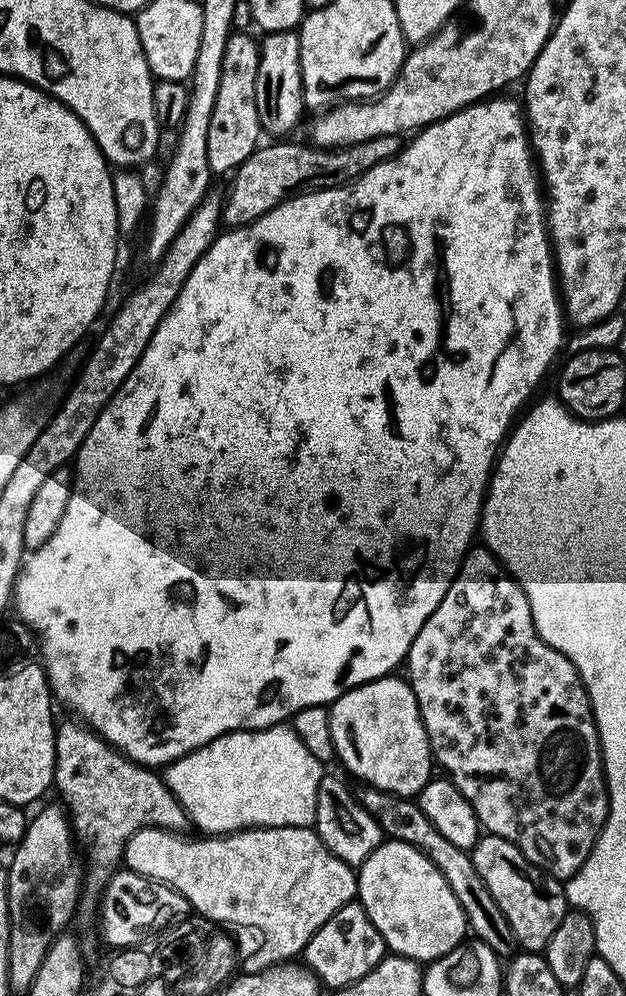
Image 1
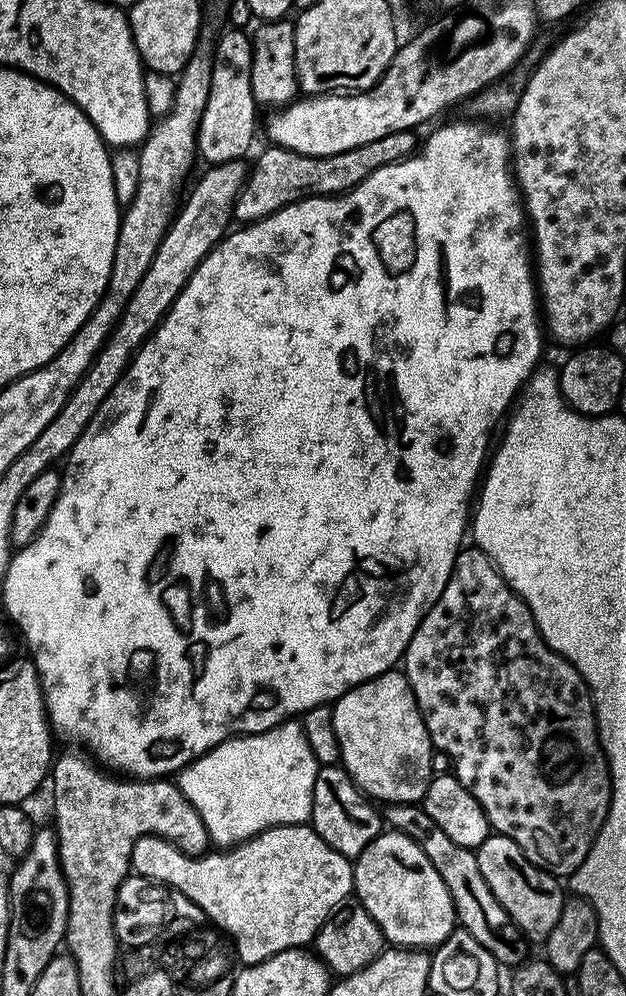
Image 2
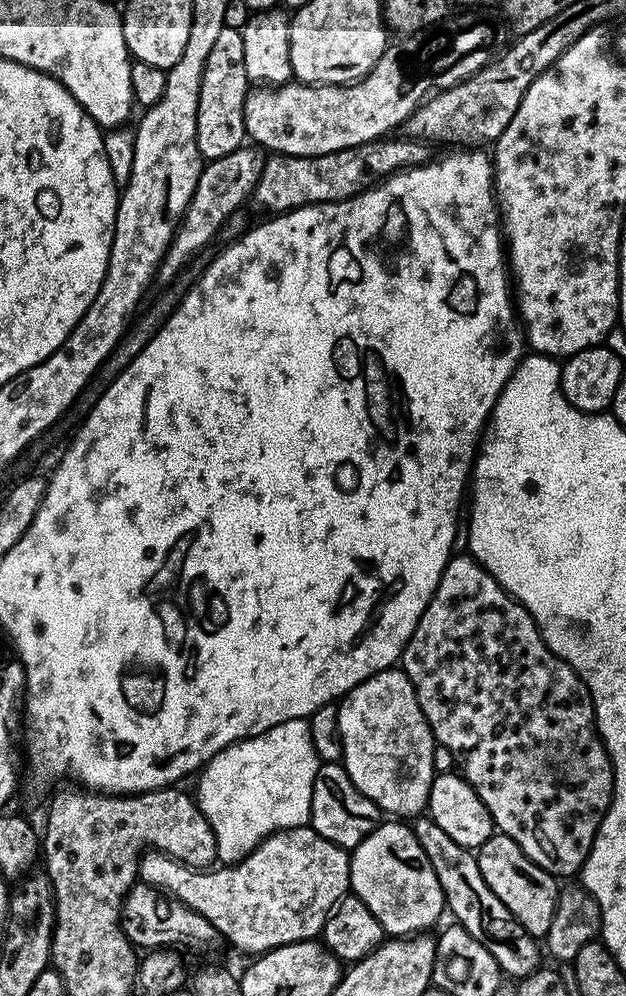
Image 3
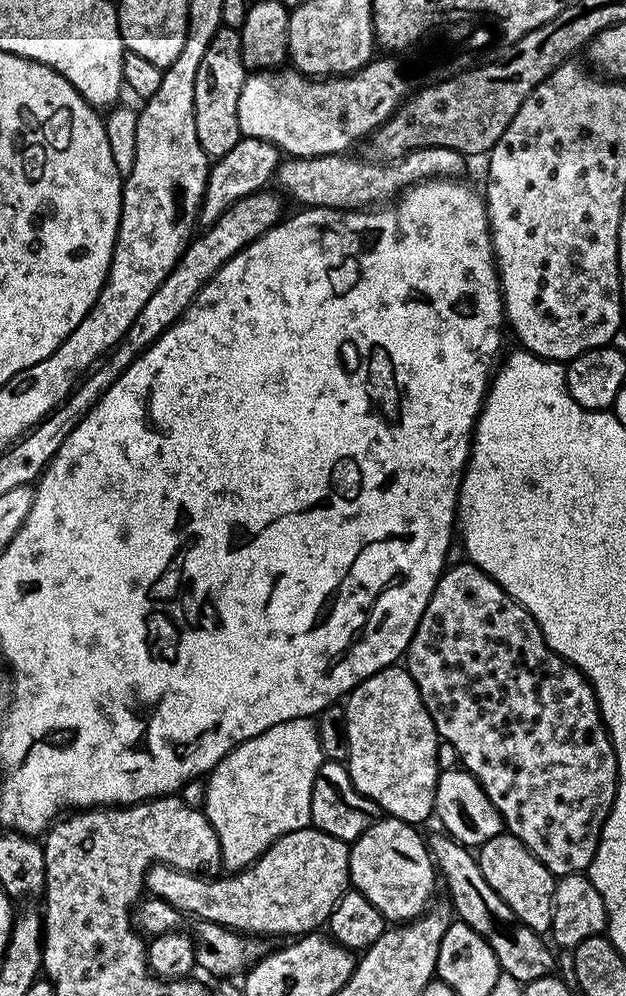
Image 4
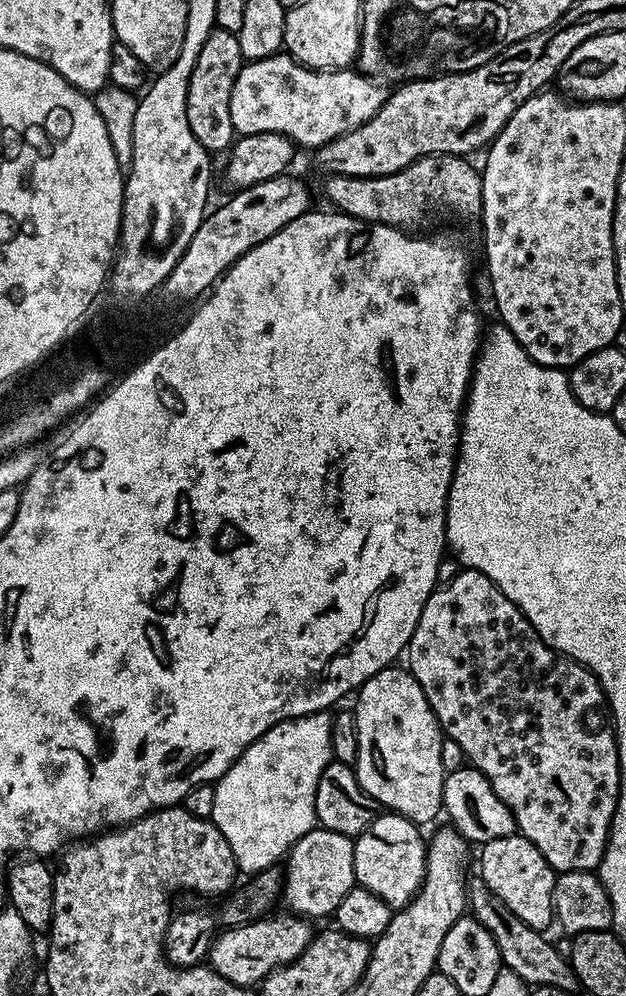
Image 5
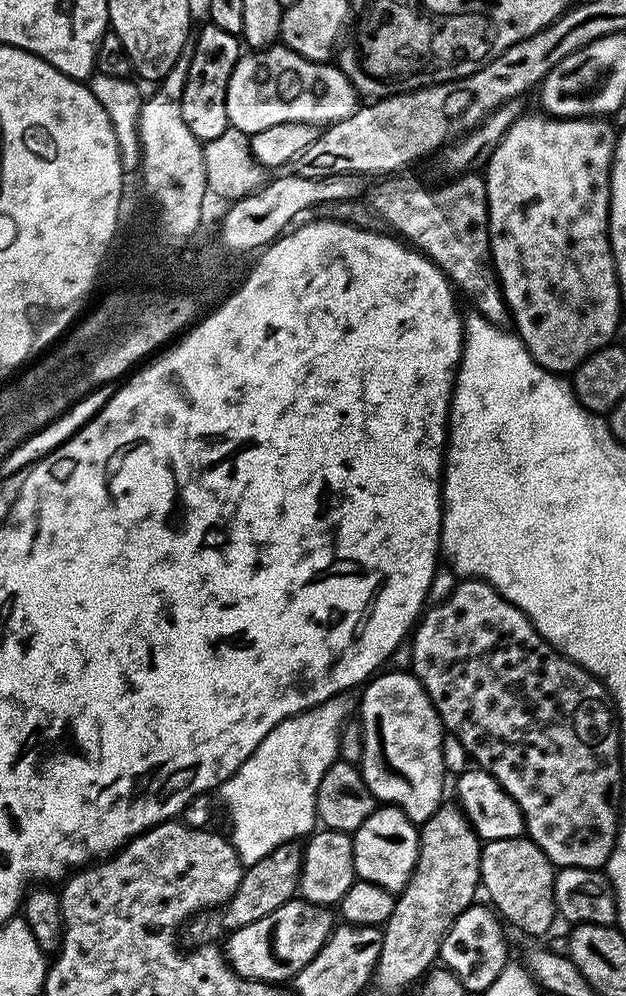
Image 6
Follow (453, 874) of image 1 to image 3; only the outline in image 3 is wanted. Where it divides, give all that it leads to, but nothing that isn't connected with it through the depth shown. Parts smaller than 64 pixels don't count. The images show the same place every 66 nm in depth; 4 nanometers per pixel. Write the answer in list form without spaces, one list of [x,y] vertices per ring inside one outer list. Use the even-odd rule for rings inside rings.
[[[427,814],[415,817],[411,821],[410,827],[413,834],[418,838],[418,846],[422,846],[422,850],[426,850],[426,858],[430,858],[430,862],[434,866],[434,874],[438,874],[438,882],[442,886],[447,911],[450,916],[452,912],[453,918],[456,919],[453,921],[459,927],[464,928],[471,936],[478,938],[478,942],[482,942],[482,946],[486,946],[486,950],[490,950],[490,954],[494,954],[494,962],[498,962],[501,973],[505,977],[523,978],[541,967],[541,945],[540,948],[536,945],[539,943],[524,931],[523,926],[512,917],[510,910],[506,910],[506,906],[502,906],[498,894],[494,894],[494,890],[490,890],[490,886],[486,886],[486,878],[482,878],[482,874],[478,870],[476,852],[471,848],[458,846],[458,842],[454,842],[454,838],[450,838],[450,834],[446,834],[446,830],[442,830],[442,826],[435,824],[432,817]]]

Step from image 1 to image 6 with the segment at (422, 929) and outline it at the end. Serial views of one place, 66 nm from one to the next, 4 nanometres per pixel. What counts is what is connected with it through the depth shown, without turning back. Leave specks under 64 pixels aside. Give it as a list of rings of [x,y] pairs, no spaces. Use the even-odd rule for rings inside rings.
[[[380,806],[370,814],[370,818],[366,818],[366,822],[362,822],[362,826],[358,826],[352,836],[352,849],[354,870],[359,879],[374,882],[374,886],[382,886],[388,892],[399,894],[404,891],[412,871],[416,869],[420,833],[402,809]]]

